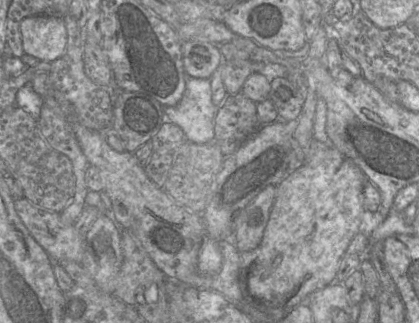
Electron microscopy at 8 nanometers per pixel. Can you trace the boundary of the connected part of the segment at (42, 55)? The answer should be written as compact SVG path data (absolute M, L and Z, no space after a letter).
M33 16L21 21L20 31L25 54L40 61L53 61L61 58L67 48L68 34L65 21L60 16Z

